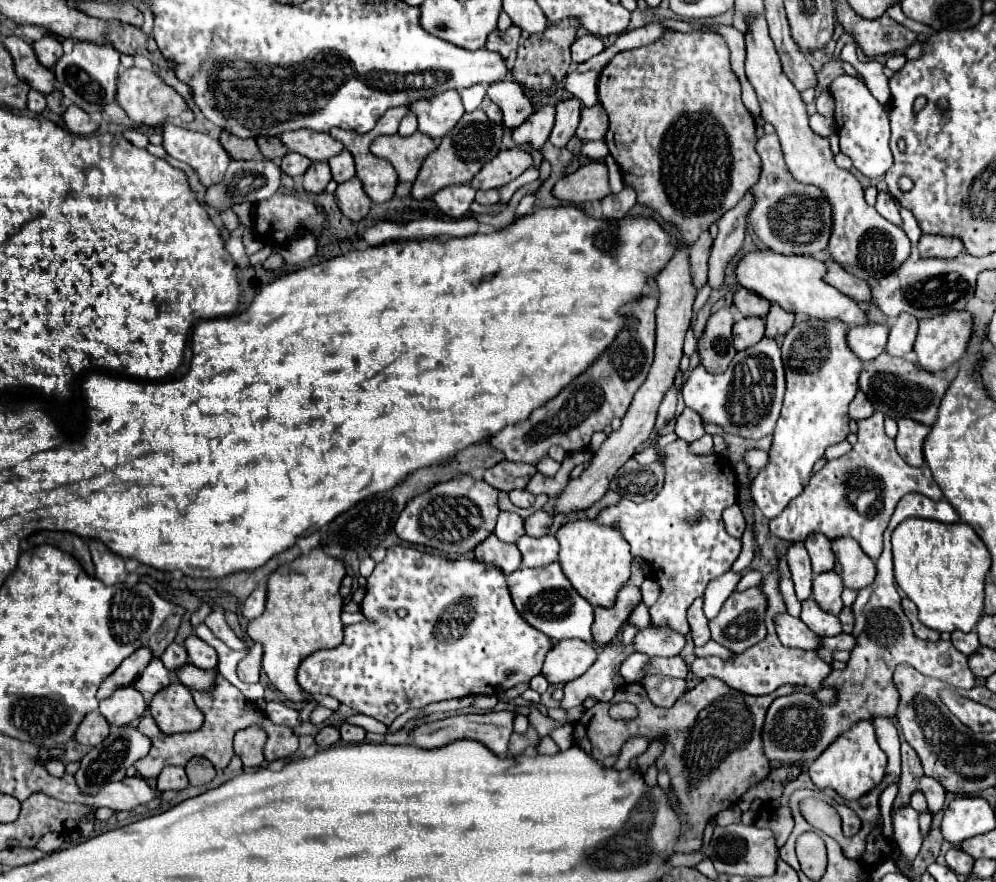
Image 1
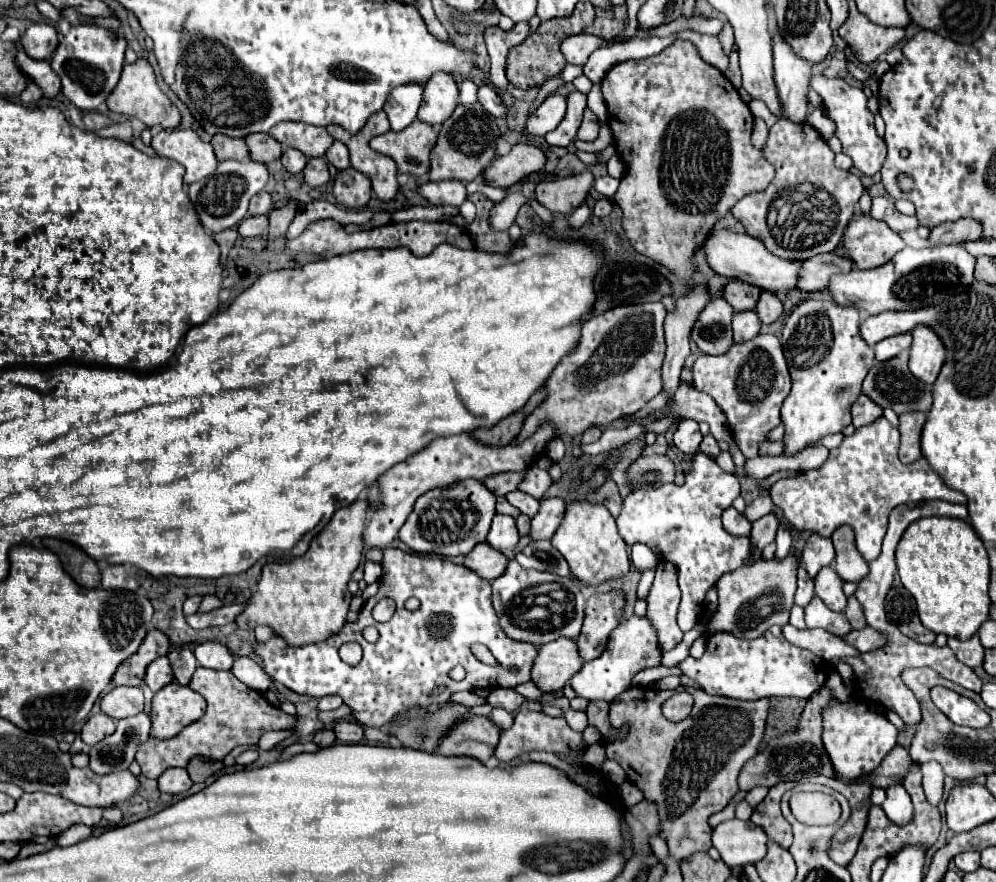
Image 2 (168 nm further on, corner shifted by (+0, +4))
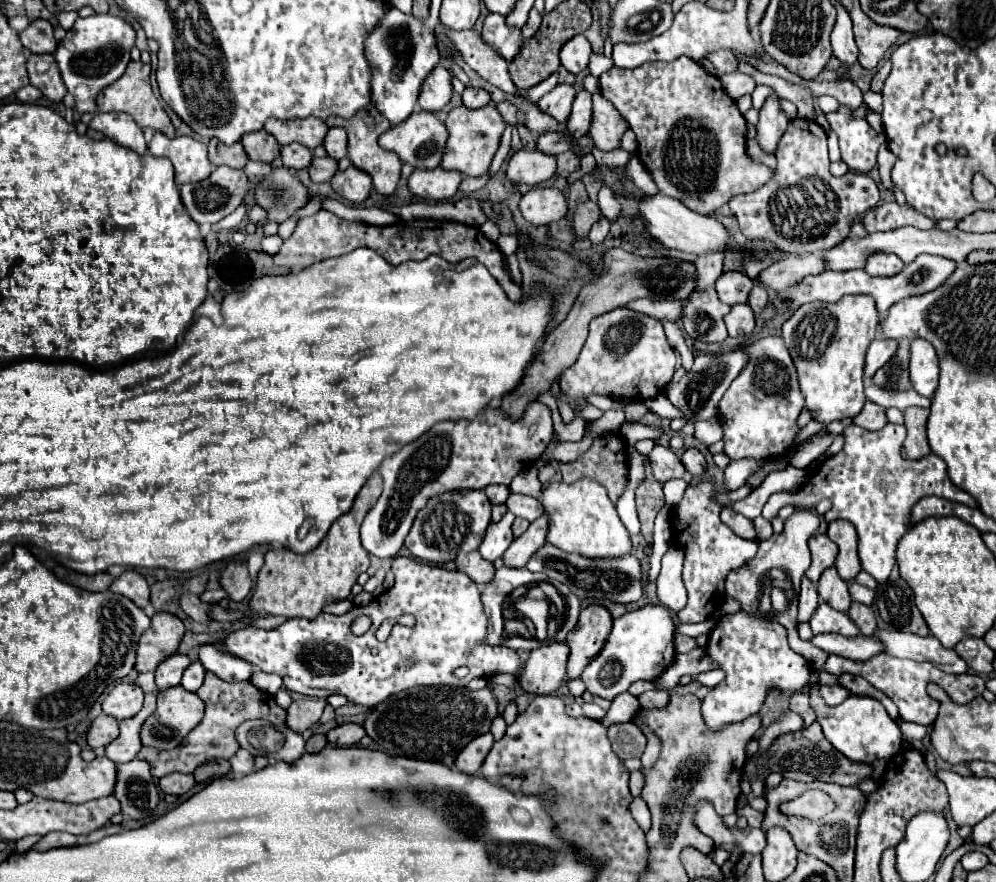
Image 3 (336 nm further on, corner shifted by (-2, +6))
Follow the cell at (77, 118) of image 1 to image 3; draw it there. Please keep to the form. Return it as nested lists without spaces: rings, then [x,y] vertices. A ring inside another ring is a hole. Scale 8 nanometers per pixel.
[[[97,113],[89,127],[101,131],[121,147],[129,147],[139,155],[147,153],[147,143],[143,139],[143,131],[133,121],[133,117],[127,117],[127,113]]]

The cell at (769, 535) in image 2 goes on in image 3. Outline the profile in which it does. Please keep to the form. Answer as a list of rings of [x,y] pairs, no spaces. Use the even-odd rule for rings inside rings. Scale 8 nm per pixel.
[[[851,423],[849,427],[845,427],[843,437],[843,449],[823,461],[813,473],[809,473],[809,479],[799,493],[789,495],[783,491],[771,495],[771,499],[763,507],[763,517],[773,519],[777,511],[787,503],[811,509],[821,499],[831,499],[833,509],[825,513],[825,519],[847,519],[855,525],[859,533],[859,559],[863,563],[863,571],[867,571],[877,583],[885,583],[895,565],[897,543],[909,531],[911,509],[921,497],[945,497],[969,507],[977,507],[977,501],[967,491],[951,483],[947,475],[947,465],[939,455],[931,453],[929,457],[919,461],[909,461],[901,455],[905,425],[887,423],[881,431],[867,431]]]

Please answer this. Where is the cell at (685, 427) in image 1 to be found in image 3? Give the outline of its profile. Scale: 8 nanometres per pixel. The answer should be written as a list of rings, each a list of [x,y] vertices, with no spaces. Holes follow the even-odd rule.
[[[685,449],[683,457],[681,457],[685,469],[693,475],[693,477],[701,477],[707,469],[707,463],[703,459],[703,455],[697,451],[697,449]]]

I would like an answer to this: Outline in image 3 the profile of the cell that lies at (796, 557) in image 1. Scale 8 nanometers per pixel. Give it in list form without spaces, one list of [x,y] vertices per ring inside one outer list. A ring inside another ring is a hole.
[[[803,577],[801,581],[801,593],[799,593],[799,615],[797,615],[797,623],[805,623],[811,619],[813,611],[819,605],[819,595],[815,589],[815,583],[811,583],[807,577]]]

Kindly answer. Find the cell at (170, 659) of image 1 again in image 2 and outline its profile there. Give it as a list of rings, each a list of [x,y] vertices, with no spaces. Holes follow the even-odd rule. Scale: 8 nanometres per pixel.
[[[181,647],[181,649],[173,649],[169,655],[167,655],[171,661],[171,667],[173,667],[173,673],[175,673],[175,681],[181,683],[181,685],[187,685],[195,667],[197,667],[197,661],[195,661],[195,655],[191,649],[187,647]]]

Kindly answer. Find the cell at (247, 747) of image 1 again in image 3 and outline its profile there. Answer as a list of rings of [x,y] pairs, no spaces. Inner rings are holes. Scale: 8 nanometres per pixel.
[[[239,749],[235,753],[235,757],[229,761],[231,763],[231,769],[235,775],[243,777],[243,775],[249,775],[253,771],[253,755],[247,753],[245,749]]]

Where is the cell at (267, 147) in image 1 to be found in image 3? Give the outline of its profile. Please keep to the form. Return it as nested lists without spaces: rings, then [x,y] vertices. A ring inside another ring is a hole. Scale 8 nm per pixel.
[[[265,129],[243,135],[241,143],[243,143],[249,159],[253,159],[253,161],[271,163],[279,155],[279,151],[281,151],[281,147],[275,141],[275,137],[271,133],[267,133]]]

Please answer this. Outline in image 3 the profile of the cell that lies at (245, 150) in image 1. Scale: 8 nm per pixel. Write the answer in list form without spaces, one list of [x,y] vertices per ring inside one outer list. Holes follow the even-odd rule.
[[[217,139],[209,141],[209,161],[219,167],[219,165],[227,165],[233,169],[243,169],[247,163],[247,153],[243,149],[241,143],[235,145],[223,145]]]

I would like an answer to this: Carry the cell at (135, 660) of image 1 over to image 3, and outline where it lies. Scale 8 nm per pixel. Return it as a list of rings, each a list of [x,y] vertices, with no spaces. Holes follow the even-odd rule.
[[[155,613],[151,617],[151,627],[143,633],[137,645],[137,663],[135,669],[139,673],[155,671],[161,661],[177,653],[177,647],[183,639],[185,625],[179,617],[171,613]]]

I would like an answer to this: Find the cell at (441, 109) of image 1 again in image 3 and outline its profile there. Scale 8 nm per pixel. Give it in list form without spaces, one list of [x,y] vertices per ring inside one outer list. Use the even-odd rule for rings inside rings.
[[[437,65],[427,79],[421,85],[421,93],[419,93],[419,107],[423,111],[431,111],[437,113],[441,111],[449,99],[451,99],[453,87],[451,87],[451,75],[443,65]]]

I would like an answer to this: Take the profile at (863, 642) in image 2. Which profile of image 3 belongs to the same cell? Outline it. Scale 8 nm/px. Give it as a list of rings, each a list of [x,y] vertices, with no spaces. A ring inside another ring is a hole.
[[[877,631],[875,635],[879,637],[879,641],[883,641],[887,653],[893,657],[927,661],[941,667],[941,671],[953,675],[963,675],[969,671],[967,663],[959,659],[953,649],[945,649],[933,635],[919,637],[915,633],[903,631]]]

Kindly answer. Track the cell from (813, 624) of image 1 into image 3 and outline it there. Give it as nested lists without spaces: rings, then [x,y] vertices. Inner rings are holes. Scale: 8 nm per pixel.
[[[819,603],[817,611],[811,617],[811,629],[815,635],[819,633],[839,633],[845,637],[859,635],[859,627],[847,617],[847,613],[831,609],[827,603]]]

